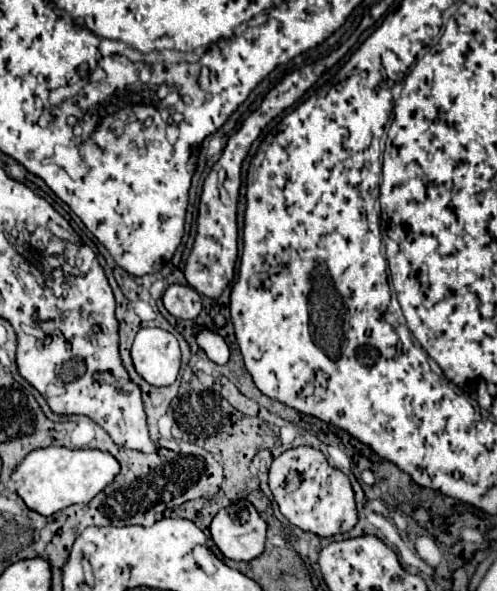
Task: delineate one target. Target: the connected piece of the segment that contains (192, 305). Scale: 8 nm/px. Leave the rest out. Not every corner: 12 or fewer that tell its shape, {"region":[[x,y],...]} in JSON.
{"region":[[171,284],[163,306],[175,318],[193,320],[201,296],[191,286]]}

